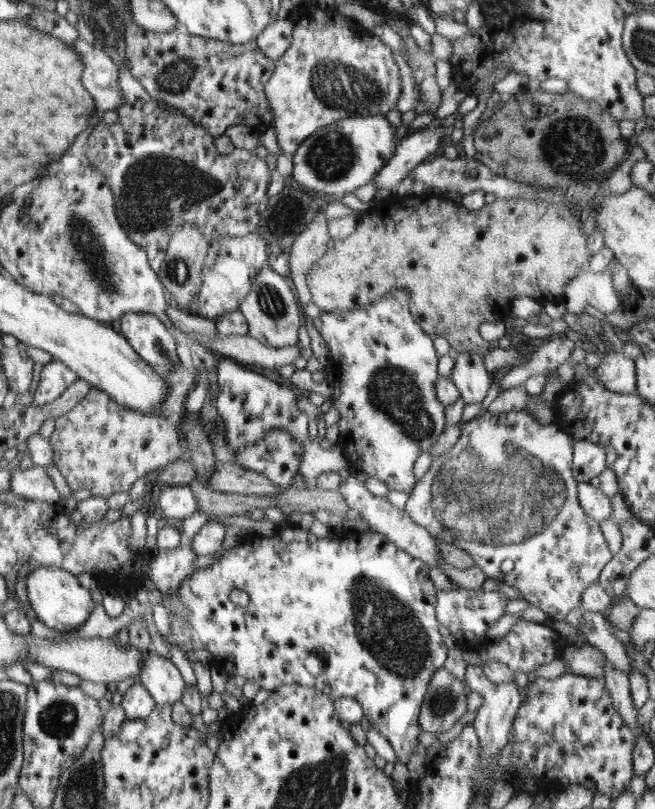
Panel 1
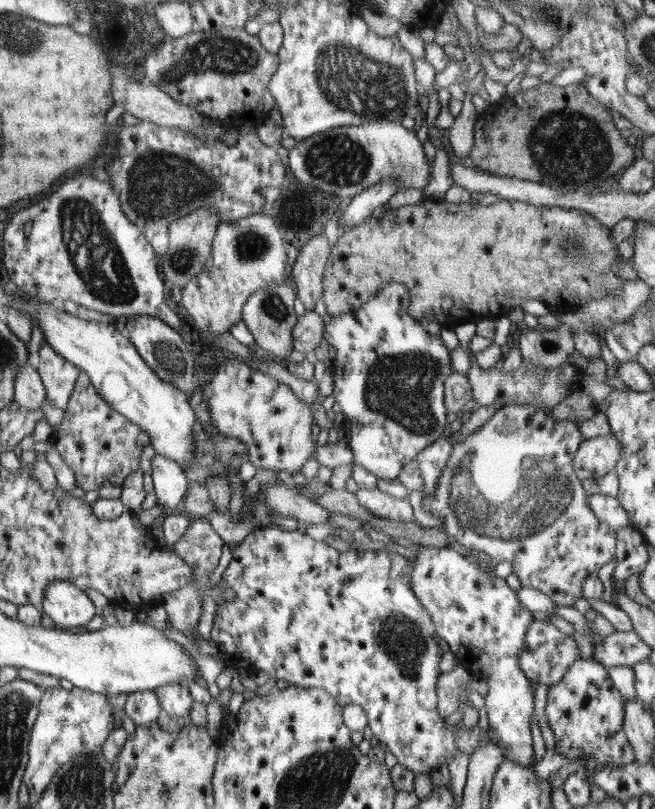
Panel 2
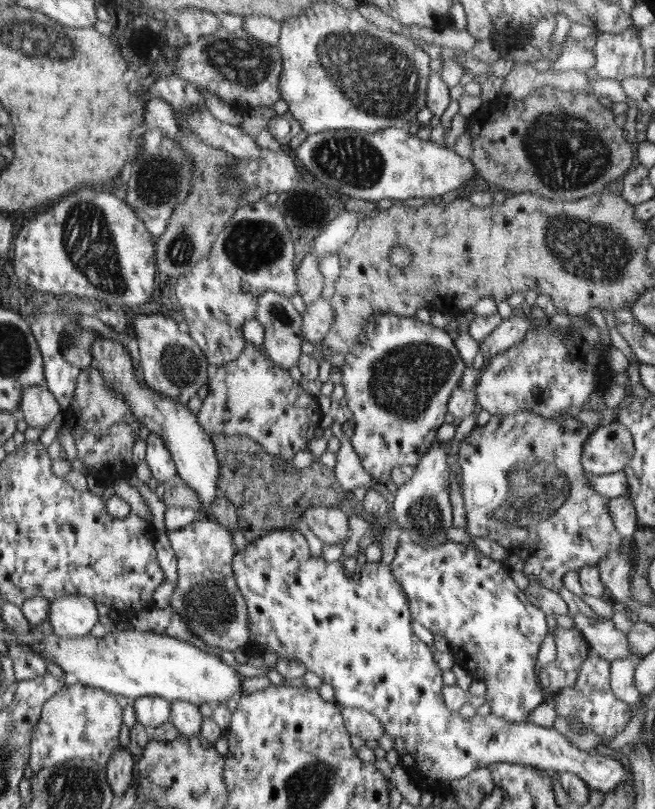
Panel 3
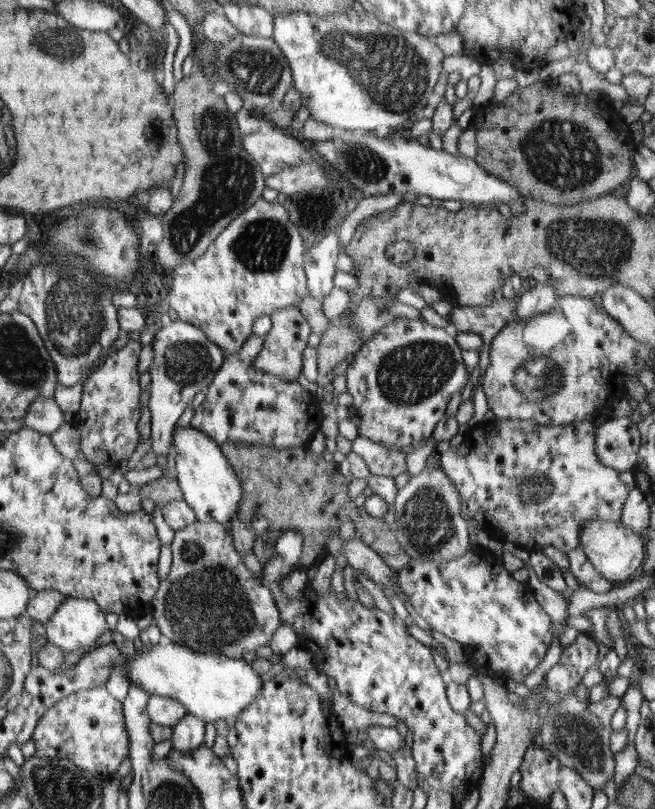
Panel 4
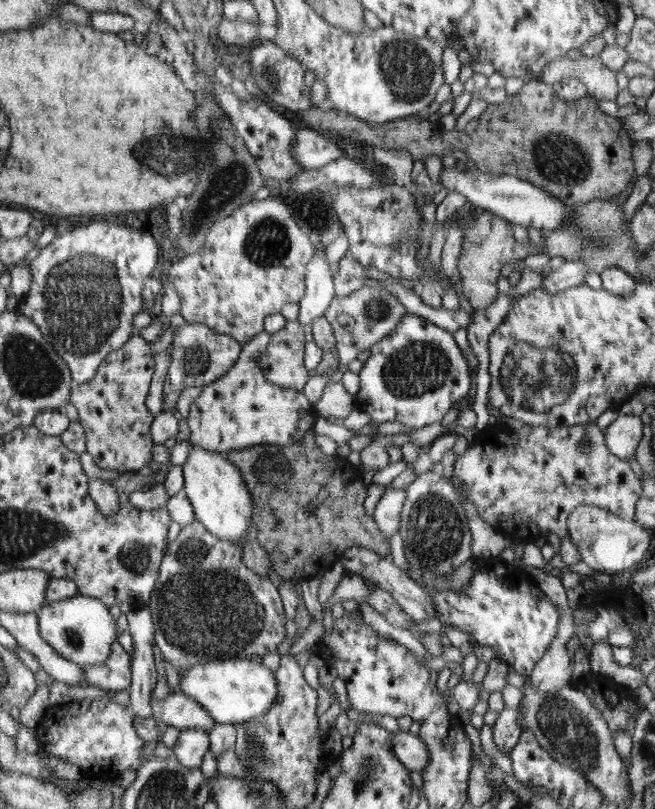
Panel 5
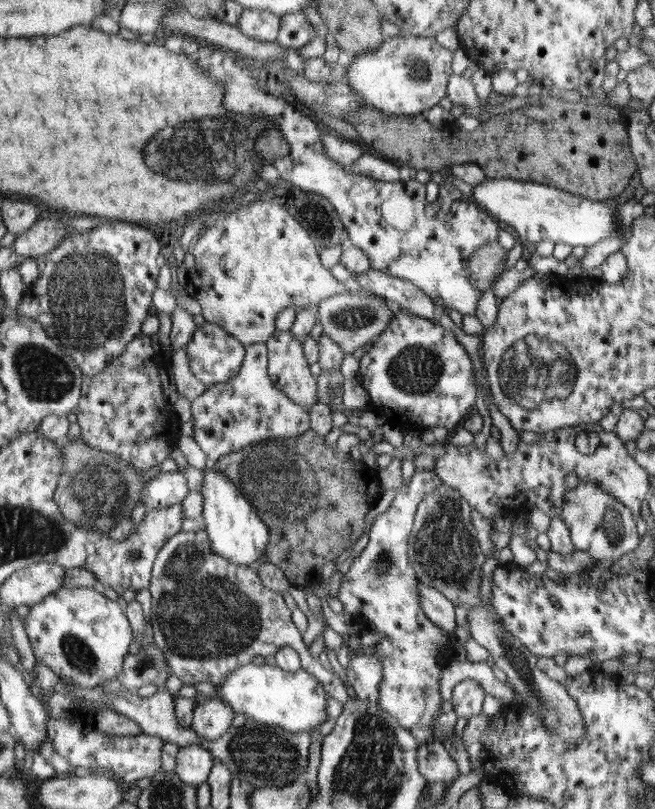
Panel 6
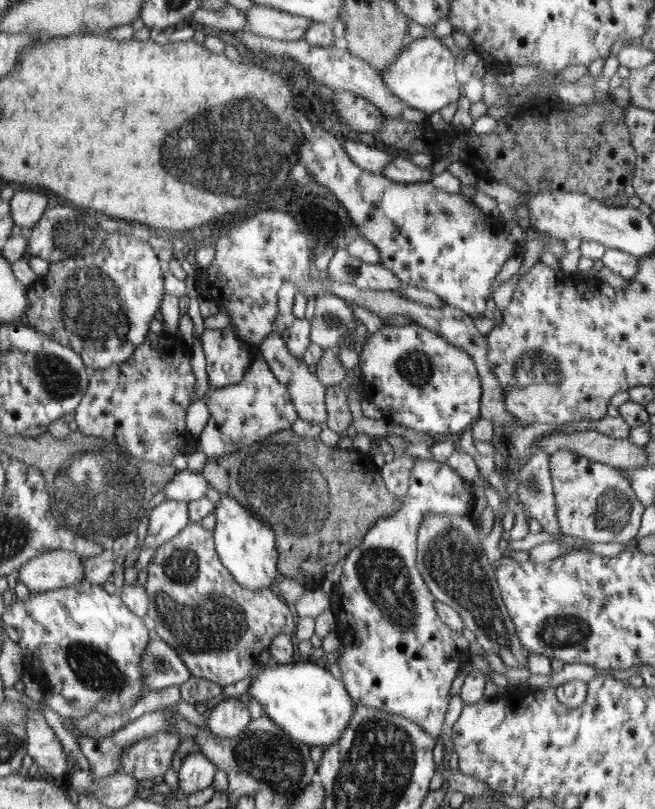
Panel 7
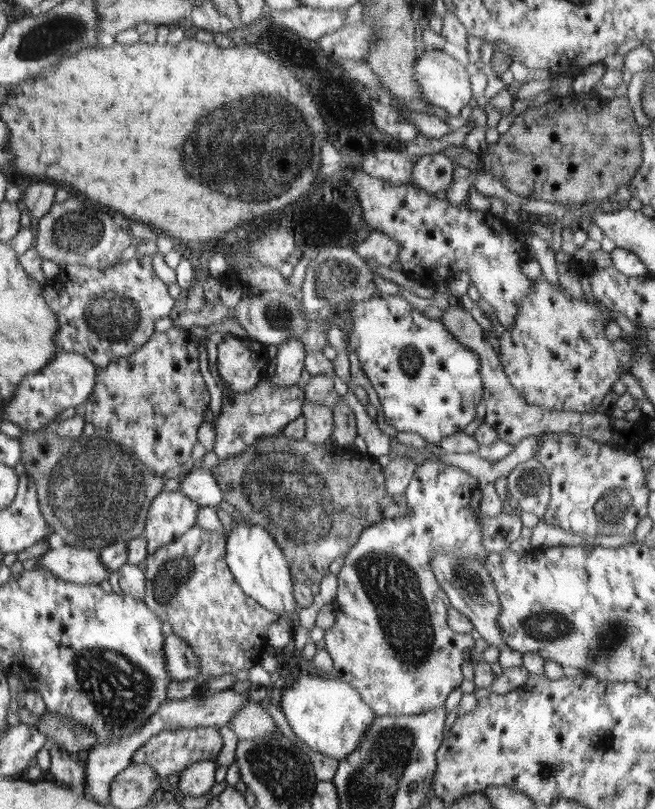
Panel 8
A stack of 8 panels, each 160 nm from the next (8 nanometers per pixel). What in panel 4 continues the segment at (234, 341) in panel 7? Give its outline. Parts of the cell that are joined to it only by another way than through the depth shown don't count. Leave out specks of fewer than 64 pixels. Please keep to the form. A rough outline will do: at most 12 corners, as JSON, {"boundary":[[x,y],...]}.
{"boundary":[[165,320],[152,342],[152,449],[207,390],[225,350],[193,324]]}

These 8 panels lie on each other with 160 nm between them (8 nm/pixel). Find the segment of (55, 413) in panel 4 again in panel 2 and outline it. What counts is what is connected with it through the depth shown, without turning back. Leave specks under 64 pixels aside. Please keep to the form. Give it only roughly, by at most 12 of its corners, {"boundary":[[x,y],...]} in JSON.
{"boundary":[[27,362],[15,379],[14,400],[41,411],[45,386]]}

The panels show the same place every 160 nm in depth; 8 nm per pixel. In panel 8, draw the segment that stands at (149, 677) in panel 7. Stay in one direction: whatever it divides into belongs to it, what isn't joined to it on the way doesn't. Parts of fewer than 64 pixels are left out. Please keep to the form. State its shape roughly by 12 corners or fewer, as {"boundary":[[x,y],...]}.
{"boundary":[[173,633],[163,649],[172,681],[200,677],[199,656]]}

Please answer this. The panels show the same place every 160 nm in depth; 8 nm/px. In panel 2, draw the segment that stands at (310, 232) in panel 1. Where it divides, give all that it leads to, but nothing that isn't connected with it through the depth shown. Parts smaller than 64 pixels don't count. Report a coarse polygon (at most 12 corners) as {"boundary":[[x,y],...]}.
{"boundary":[[323,232],[302,246],[292,268],[308,311],[323,296],[330,253]]}

